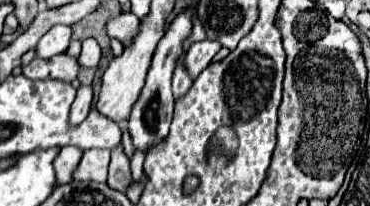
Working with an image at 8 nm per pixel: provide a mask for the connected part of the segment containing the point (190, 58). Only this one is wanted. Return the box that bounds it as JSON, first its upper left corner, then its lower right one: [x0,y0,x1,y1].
[183,40,221,80]

